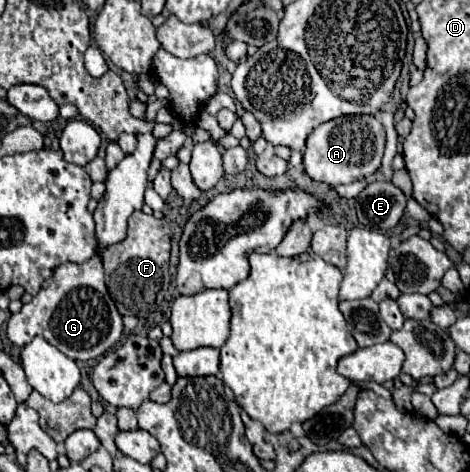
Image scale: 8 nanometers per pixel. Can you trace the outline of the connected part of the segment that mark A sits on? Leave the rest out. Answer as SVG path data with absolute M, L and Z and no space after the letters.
M344 115L318 125L306 139L302 155L304 171L320 183L330 187L348 185L360 181L380 169L382 153L386 145L386 133L382 123L374 115Z

